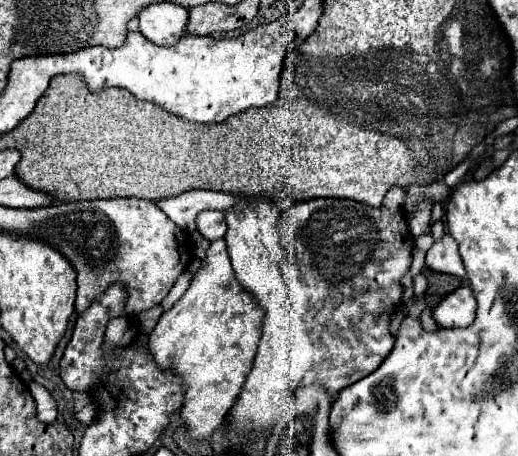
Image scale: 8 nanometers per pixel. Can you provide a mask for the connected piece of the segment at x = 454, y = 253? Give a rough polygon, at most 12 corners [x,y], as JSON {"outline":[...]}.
{"outline":[[447,233],[427,251],[427,267],[467,277],[455,239]]}

